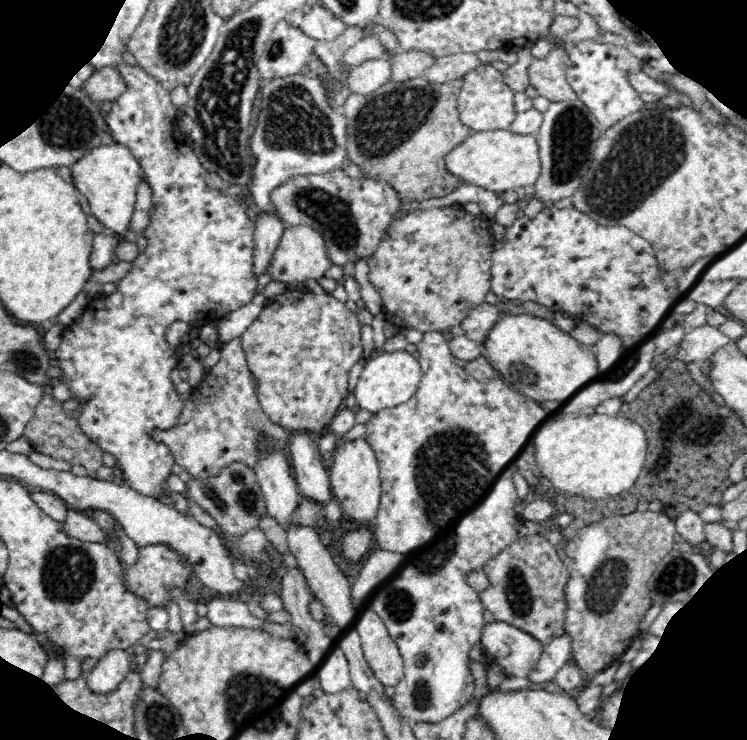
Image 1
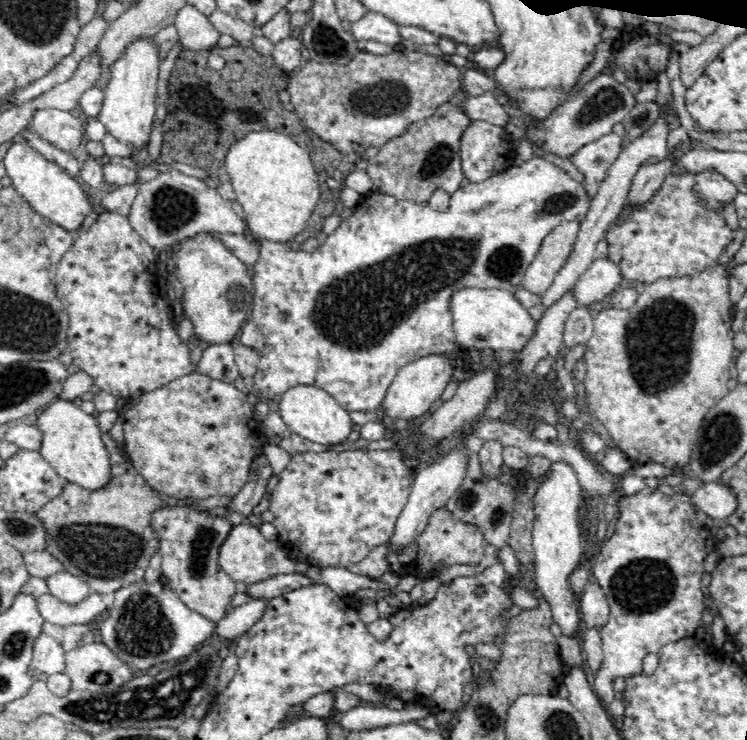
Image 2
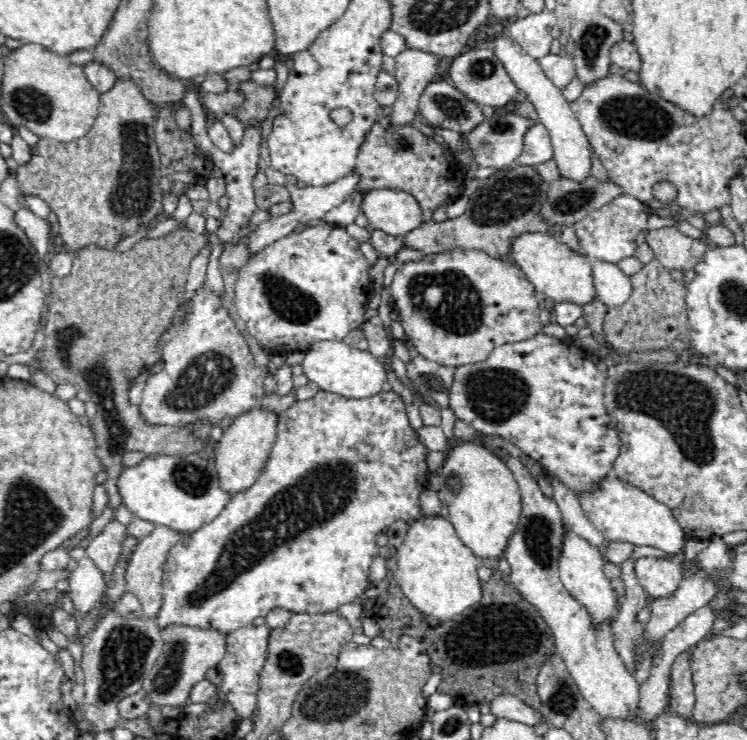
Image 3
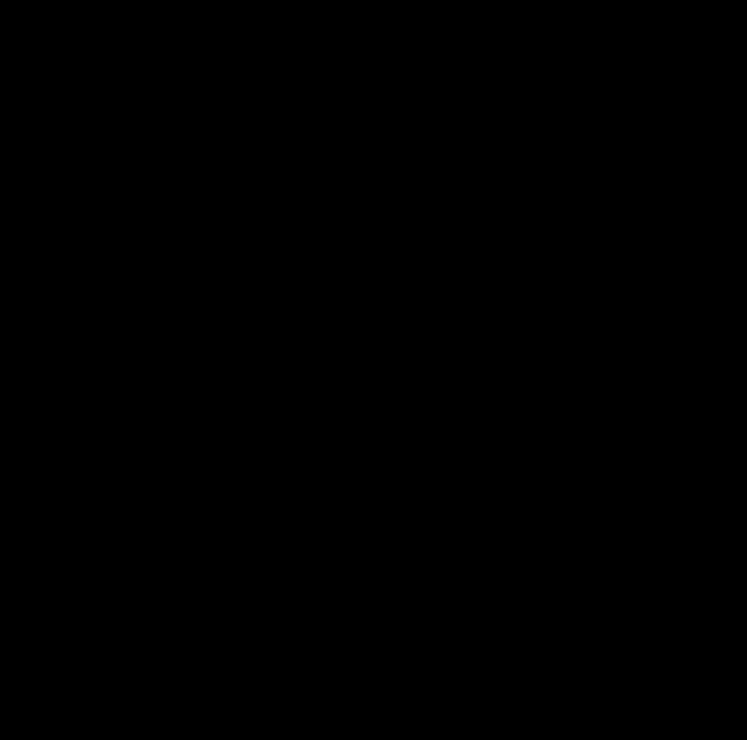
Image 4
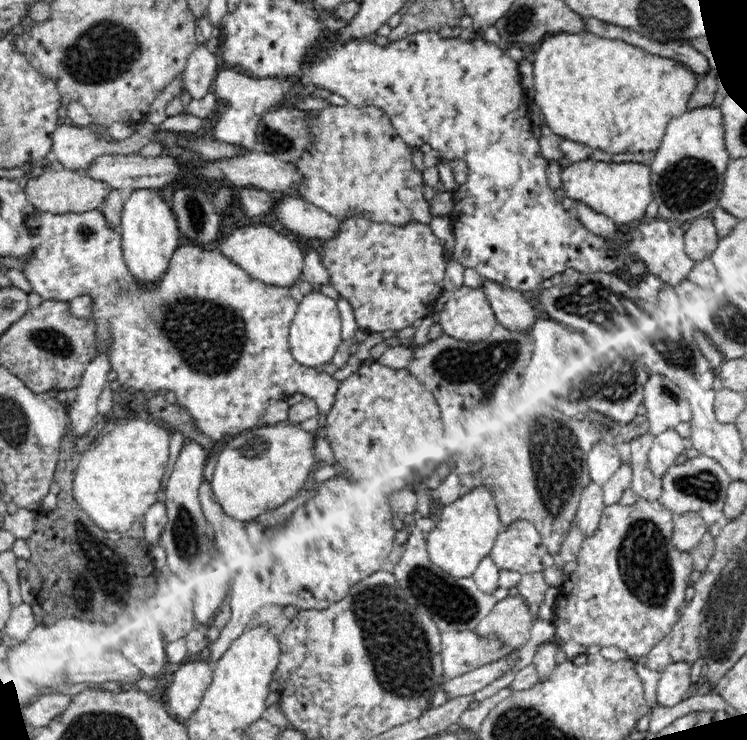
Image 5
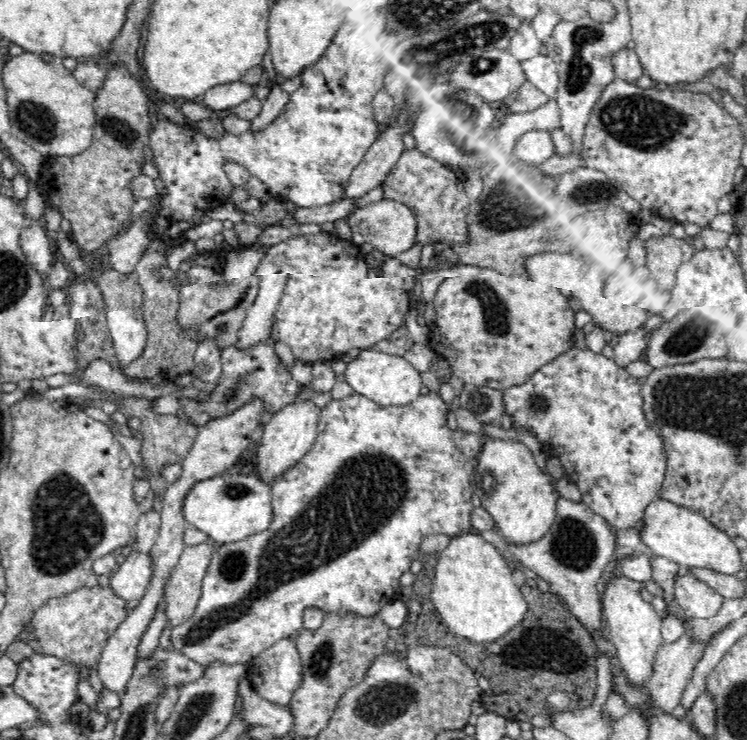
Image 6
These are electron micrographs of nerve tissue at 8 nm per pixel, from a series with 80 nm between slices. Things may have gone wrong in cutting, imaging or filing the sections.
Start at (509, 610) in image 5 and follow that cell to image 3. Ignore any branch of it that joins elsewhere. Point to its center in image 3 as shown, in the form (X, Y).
(671, 248)

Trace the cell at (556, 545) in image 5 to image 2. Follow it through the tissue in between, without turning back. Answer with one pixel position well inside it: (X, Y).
(106, 538)

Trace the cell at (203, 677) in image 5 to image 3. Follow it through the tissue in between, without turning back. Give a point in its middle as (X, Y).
(660, 577)

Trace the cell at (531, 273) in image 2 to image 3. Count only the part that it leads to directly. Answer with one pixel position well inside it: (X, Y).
(142, 571)

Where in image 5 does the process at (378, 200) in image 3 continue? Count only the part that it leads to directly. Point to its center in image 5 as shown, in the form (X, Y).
(467, 316)

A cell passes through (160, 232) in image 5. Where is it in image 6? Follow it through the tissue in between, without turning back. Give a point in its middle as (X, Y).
(229, 508)

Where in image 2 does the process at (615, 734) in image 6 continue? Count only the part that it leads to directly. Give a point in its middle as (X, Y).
(158, 9)

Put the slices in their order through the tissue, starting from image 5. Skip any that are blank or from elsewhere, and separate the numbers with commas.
5, 1, 2, 6, 3

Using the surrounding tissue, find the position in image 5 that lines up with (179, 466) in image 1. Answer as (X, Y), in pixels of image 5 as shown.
(351, 98)

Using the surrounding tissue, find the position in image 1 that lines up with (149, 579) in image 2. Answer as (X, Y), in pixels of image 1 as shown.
(326, 156)

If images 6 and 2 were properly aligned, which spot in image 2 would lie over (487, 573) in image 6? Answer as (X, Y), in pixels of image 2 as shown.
(264, 206)

